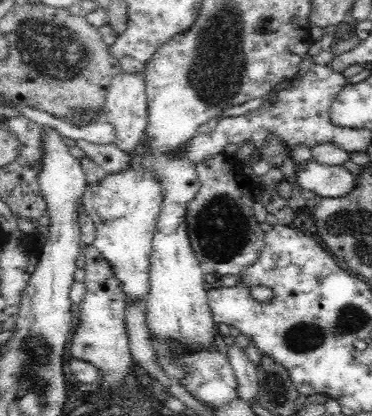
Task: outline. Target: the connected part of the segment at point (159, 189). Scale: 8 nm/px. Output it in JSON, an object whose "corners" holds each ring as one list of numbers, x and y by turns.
{"corners":[[137,160,127,171,107,173,103,181,89,184,84,192,82,213,89,221,93,221,96,227,96,236,92,244,109,262,110,267,113,267,115,279,121,283,120,288,126,297,126,307,131,307,135,299,143,299,143,304,145,304,147,293,149,293,149,255,152,251,152,239,163,201,165,201,163,183,157,181,152,173,141,169]]}

